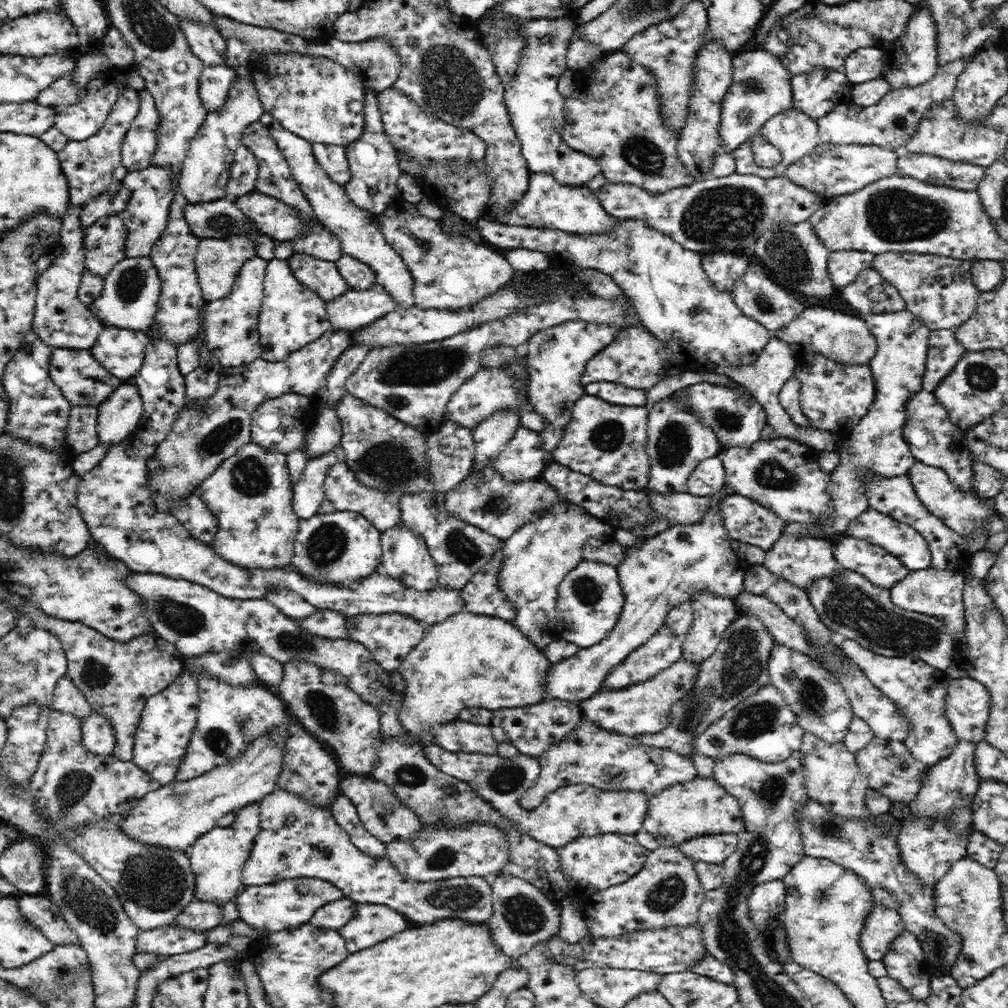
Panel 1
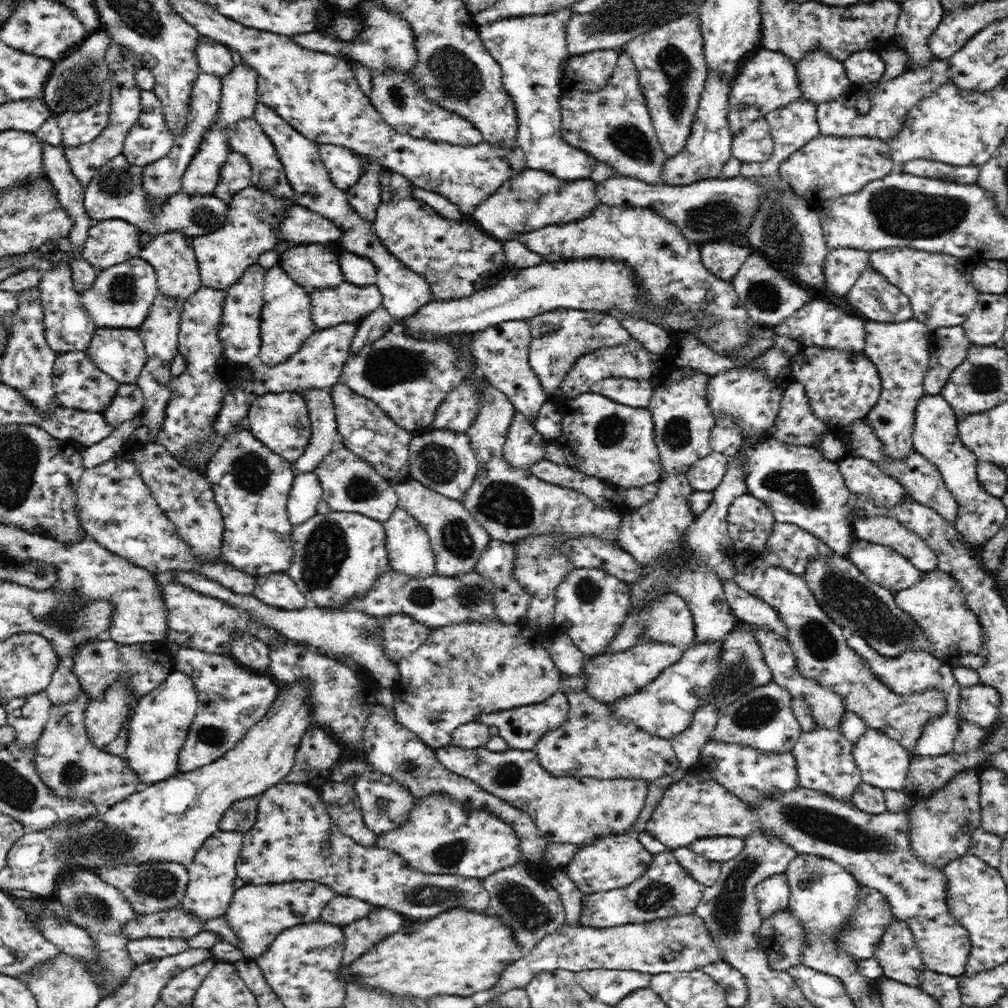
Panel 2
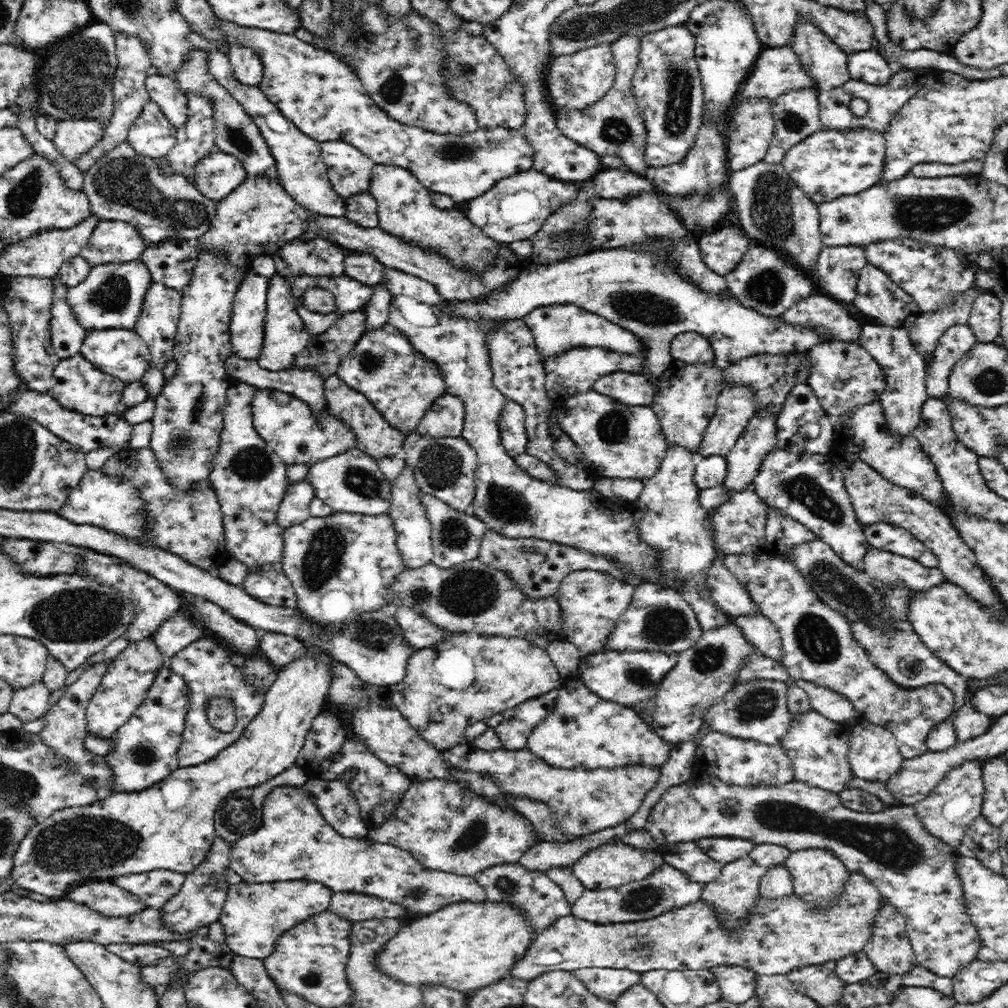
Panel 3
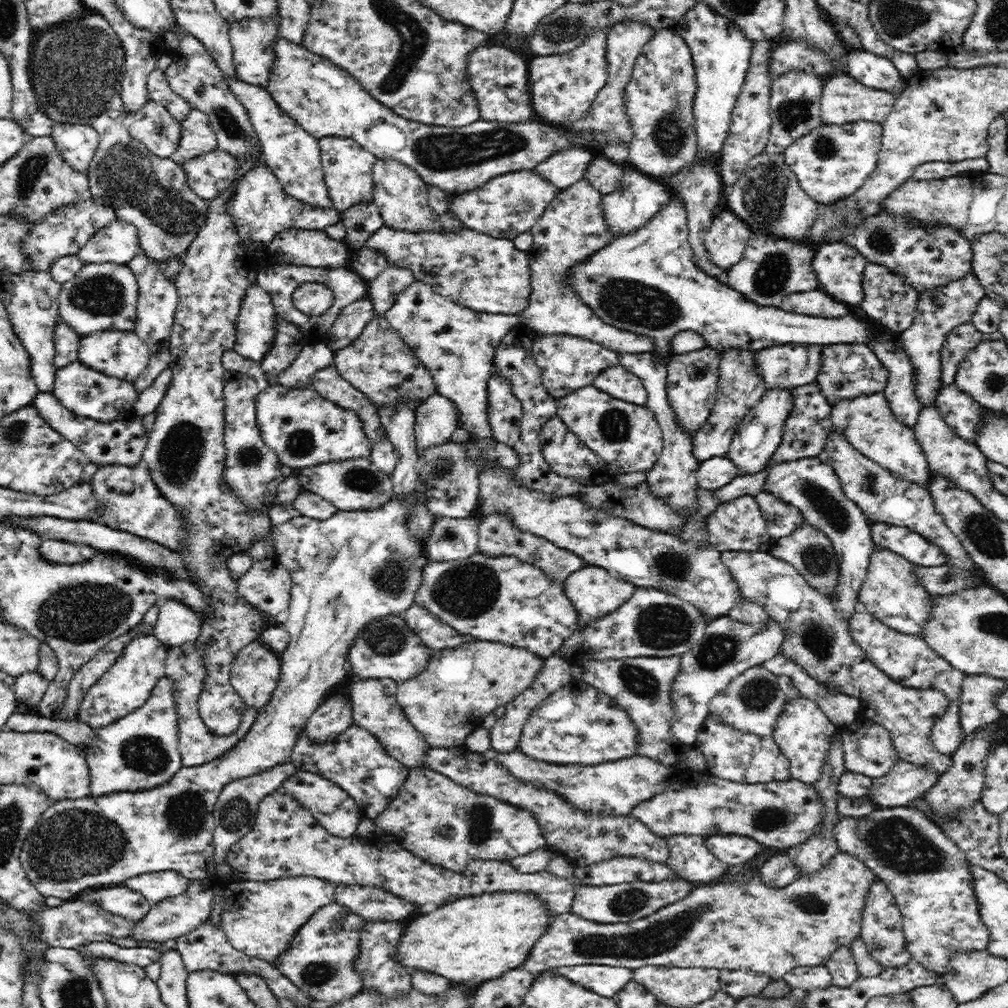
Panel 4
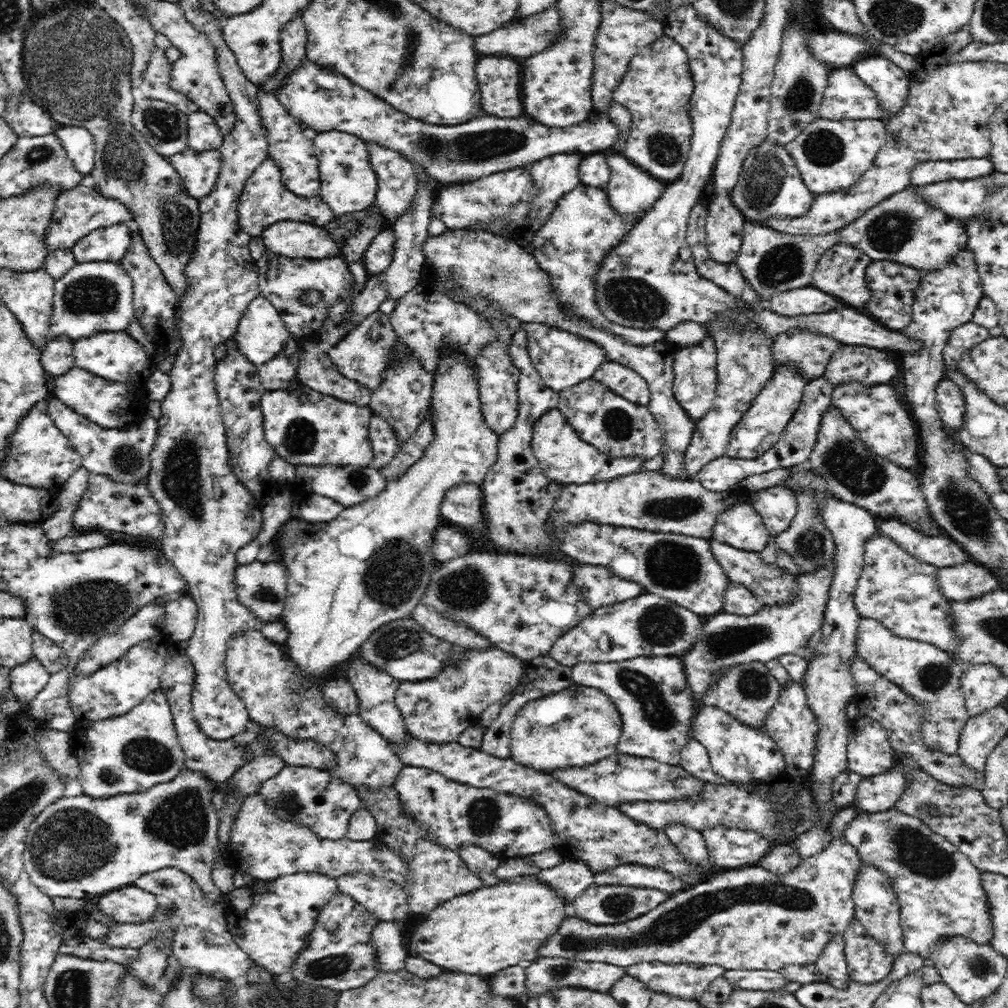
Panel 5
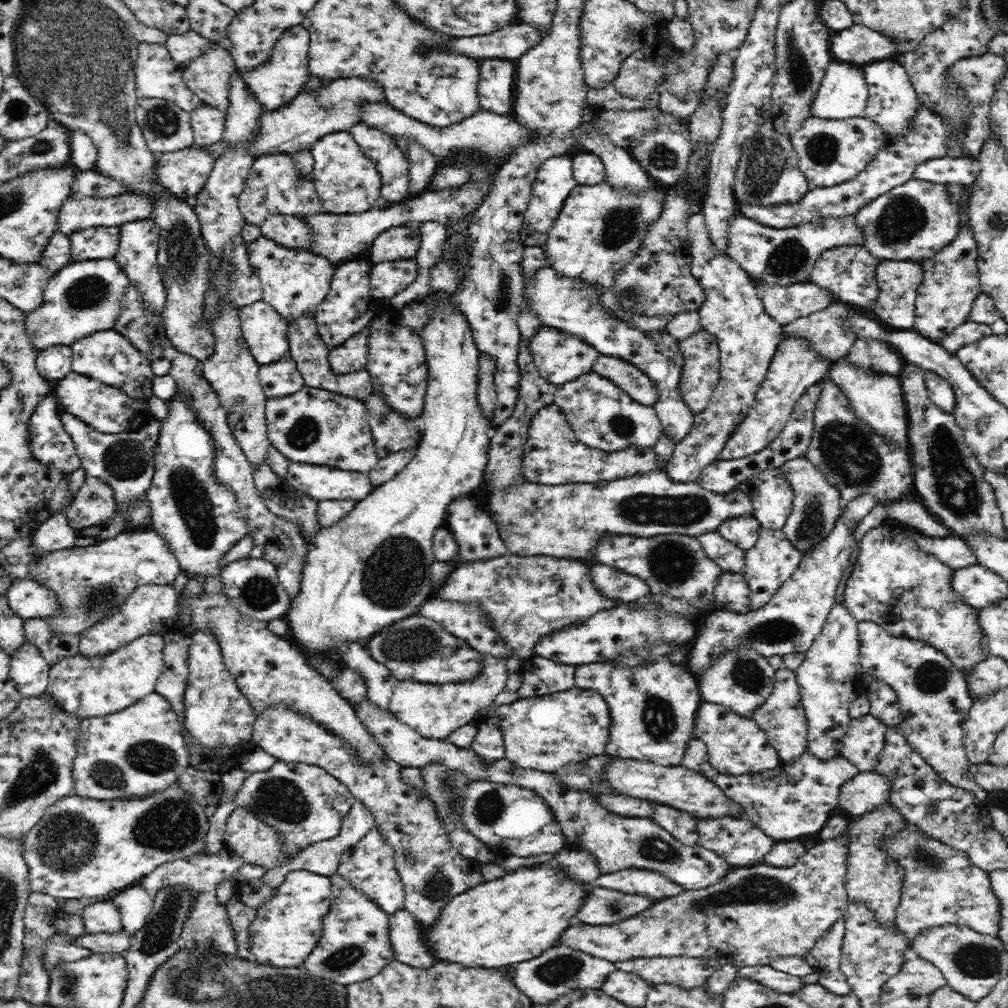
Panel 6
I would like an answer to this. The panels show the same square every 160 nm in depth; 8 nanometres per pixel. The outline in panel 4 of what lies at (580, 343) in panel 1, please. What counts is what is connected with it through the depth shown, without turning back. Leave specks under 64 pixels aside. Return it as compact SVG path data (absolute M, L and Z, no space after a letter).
M584 178L570 188L558 190L534 223L530 230L533 244L527 250L531 262L531 297L528 308L521 315L522 325L545 331L545 334L558 332L588 338L618 353L652 352L656 348L655 338L606 324L586 304L573 282L573 272L615 237L613 227L605 217L603 196Z

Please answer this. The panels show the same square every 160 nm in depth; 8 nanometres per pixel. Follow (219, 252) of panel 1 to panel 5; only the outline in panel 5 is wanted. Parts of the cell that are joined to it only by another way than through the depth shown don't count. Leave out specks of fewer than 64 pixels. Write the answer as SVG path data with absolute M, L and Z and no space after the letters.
M272 157L261 162L248 177L237 206L237 213L245 231L251 237L260 237L267 226L282 219L302 220L322 227L324 222L335 216L319 195L302 196L290 190L282 178L281 162Z

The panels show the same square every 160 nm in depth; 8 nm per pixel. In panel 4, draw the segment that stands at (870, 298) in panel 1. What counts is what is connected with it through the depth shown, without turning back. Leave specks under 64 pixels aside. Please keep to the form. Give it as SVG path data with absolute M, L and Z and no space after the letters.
M867 261L863 274L863 289L865 297L860 306L867 312L869 321L880 322L886 330L901 333L906 328L912 326L914 320L915 306L919 294L919 290L908 282L904 274L892 270L885 264L878 264Z

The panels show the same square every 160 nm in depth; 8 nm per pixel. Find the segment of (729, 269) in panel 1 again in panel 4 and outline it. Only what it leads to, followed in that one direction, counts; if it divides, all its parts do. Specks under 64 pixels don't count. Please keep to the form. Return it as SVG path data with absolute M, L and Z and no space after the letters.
M730 208L712 218L705 234L705 247L710 260L720 267L731 267L744 254L751 228Z

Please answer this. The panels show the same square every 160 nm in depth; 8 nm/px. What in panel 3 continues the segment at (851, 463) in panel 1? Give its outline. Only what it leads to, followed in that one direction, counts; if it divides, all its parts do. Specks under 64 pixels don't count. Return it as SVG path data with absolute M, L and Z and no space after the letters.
M878 323L863 325L859 331L858 342L876 360L886 376L887 389L881 396L886 412L886 423L892 431L908 435L920 423L921 413L928 400L926 362L912 349L908 339L908 329L887 327Z

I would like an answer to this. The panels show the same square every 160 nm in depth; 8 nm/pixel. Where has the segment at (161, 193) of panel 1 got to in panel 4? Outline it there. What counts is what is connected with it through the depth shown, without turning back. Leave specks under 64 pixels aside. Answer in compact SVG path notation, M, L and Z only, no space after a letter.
M192 109L181 123L183 133L176 159L198 157L218 147L217 134L202 111Z

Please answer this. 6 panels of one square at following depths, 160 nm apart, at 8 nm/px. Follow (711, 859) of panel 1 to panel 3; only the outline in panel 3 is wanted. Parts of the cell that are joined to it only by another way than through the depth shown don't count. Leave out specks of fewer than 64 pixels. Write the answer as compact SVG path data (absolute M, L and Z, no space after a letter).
M736 837L700 838L698 842L706 854L724 865L745 858L757 846L754 842Z

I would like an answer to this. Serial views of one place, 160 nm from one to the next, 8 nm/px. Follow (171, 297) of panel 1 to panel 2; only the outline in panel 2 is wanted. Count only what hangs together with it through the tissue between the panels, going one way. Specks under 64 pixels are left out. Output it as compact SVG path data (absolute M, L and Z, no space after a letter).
M184 233L161 234L146 242L139 256L154 269L157 288L164 294L183 301L202 283L191 236L186 236Z

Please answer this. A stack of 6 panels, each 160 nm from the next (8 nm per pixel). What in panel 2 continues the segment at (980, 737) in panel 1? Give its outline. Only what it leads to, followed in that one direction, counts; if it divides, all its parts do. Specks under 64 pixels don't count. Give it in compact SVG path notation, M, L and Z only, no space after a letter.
M984 683L963 688L959 713L980 726L991 728L1000 718L1002 699L1000 693Z

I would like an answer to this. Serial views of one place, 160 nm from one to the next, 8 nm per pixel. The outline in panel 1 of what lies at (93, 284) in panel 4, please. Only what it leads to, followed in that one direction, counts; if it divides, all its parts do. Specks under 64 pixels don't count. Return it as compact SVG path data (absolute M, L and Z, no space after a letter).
M124 257L112 270L102 278L100 294L89 304L104 326L115 326L130 330L148 331L158 310L158 299L161 292L161 282L158 271L152 267L152 262L146 257Z

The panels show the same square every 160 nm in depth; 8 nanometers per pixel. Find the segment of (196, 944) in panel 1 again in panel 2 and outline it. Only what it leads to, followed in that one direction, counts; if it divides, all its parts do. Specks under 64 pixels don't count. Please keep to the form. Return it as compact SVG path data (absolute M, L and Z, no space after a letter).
M145 938L128 940L124 944L127 956L135 965L142 965L155 958L169 957L185 951L186 941L182 939Z

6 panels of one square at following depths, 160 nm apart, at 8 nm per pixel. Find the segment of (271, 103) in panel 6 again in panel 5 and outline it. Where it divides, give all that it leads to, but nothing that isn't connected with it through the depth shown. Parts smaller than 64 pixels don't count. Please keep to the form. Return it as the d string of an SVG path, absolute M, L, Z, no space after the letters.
M302 18L289 22L279 33L281 39L280 59L274 74L264 78L258 84L259 91L266 96L278 97L282 89L292 81L292 78L307 61L308 31Z

